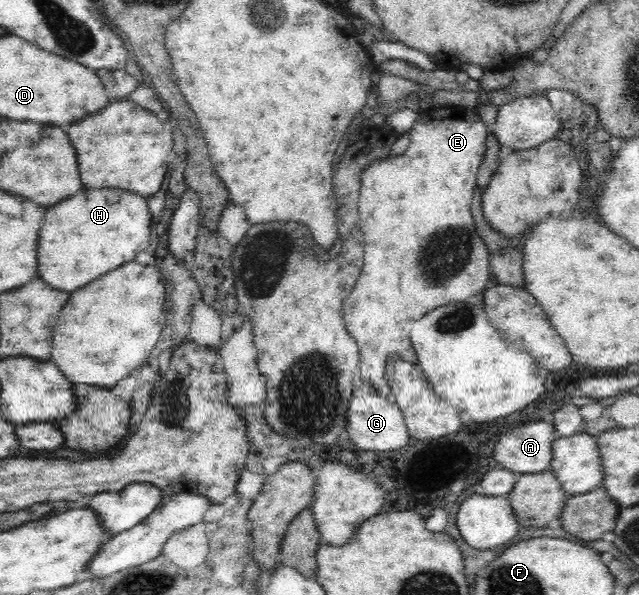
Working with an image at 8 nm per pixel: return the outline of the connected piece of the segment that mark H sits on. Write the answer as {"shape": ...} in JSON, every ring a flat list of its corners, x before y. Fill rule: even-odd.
{"shape":[[82,189,44,215,38,243,40,277,60,291,76,291,110,269,132,261,150,241,153,215,147,198,124,189]]}

